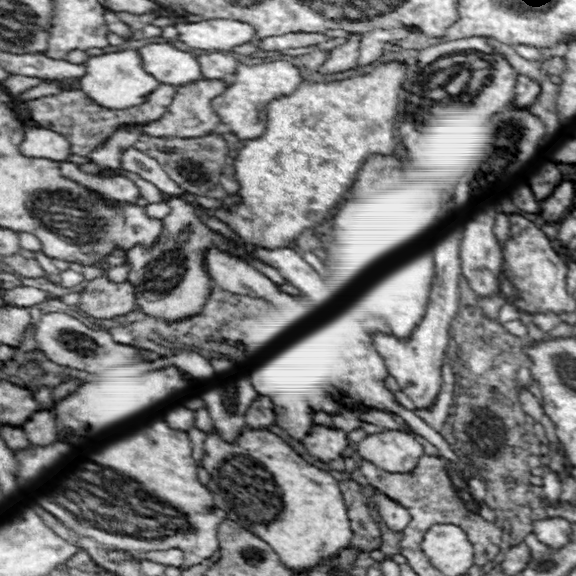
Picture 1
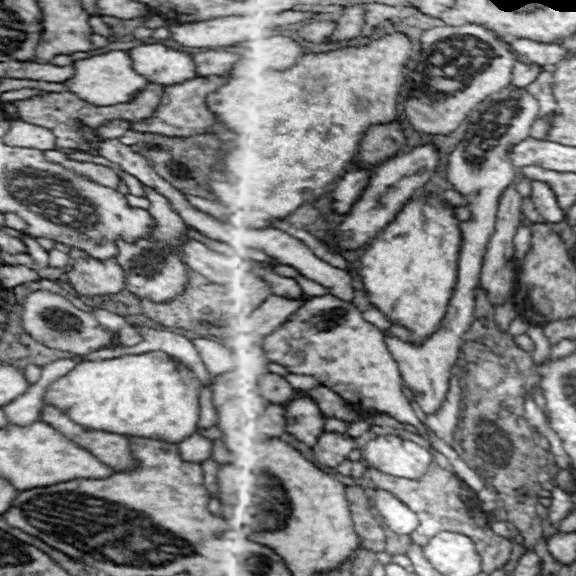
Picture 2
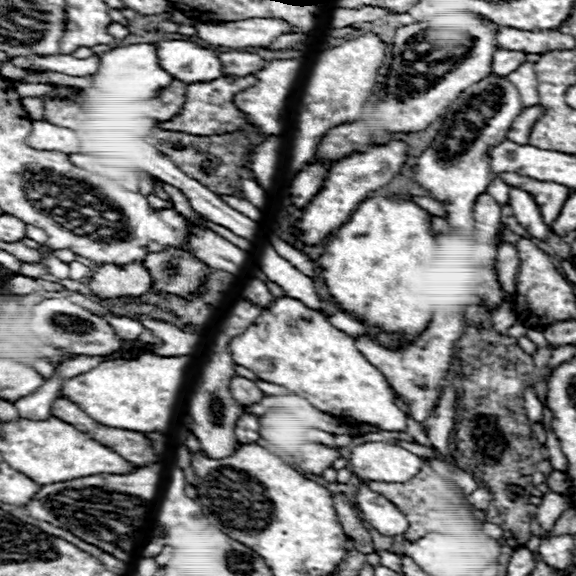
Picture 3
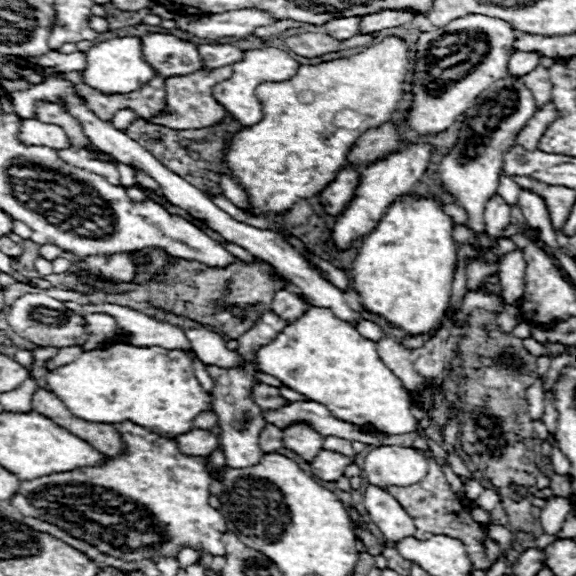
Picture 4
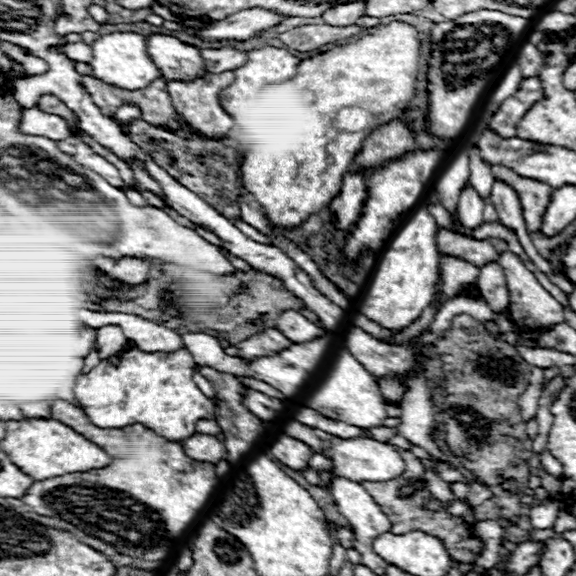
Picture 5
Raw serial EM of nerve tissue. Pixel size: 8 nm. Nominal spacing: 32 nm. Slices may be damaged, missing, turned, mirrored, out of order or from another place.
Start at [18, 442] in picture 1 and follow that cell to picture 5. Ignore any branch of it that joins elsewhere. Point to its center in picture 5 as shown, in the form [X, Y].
[5, 410]

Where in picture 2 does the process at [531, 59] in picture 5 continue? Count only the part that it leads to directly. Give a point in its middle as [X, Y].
[542, 89]

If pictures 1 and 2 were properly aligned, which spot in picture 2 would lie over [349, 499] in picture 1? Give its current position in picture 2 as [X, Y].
[355, 500]

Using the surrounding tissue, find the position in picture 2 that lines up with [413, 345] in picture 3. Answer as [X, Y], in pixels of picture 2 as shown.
[426, 336]

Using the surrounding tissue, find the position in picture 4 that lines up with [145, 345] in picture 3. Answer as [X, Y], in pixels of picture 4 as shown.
[119, 337]

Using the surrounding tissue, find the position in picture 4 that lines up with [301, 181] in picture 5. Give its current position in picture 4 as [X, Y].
[293, 169]

